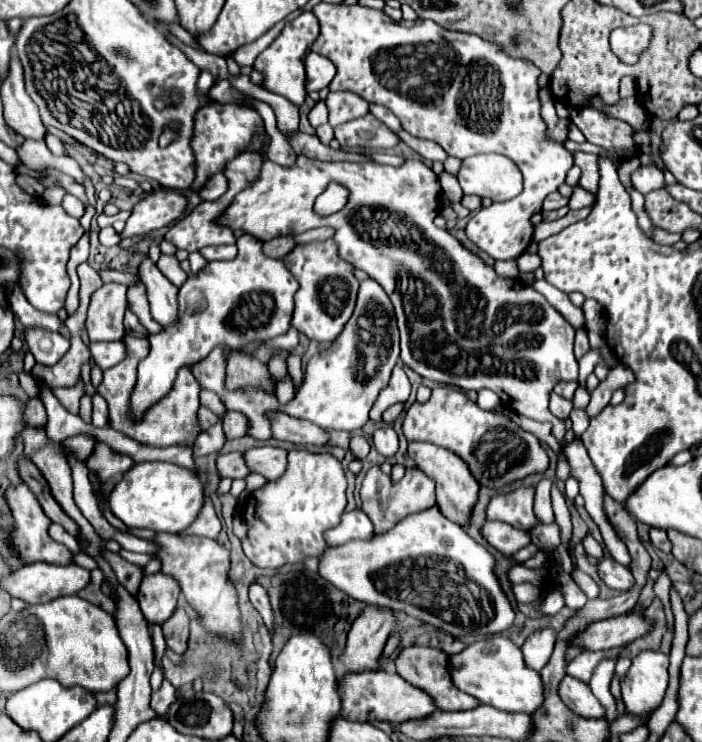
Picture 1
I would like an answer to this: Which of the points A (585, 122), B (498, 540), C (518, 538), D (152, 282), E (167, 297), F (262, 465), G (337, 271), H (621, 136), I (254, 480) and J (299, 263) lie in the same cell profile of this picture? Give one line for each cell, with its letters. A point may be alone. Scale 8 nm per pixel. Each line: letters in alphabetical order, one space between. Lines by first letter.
A H
B C
D E
F
G J
I

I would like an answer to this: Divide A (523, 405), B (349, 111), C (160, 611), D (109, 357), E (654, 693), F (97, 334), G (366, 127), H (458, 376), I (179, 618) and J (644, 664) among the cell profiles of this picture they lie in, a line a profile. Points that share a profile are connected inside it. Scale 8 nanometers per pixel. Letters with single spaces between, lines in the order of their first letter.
A H
B
C
D
E J
F
G
I

